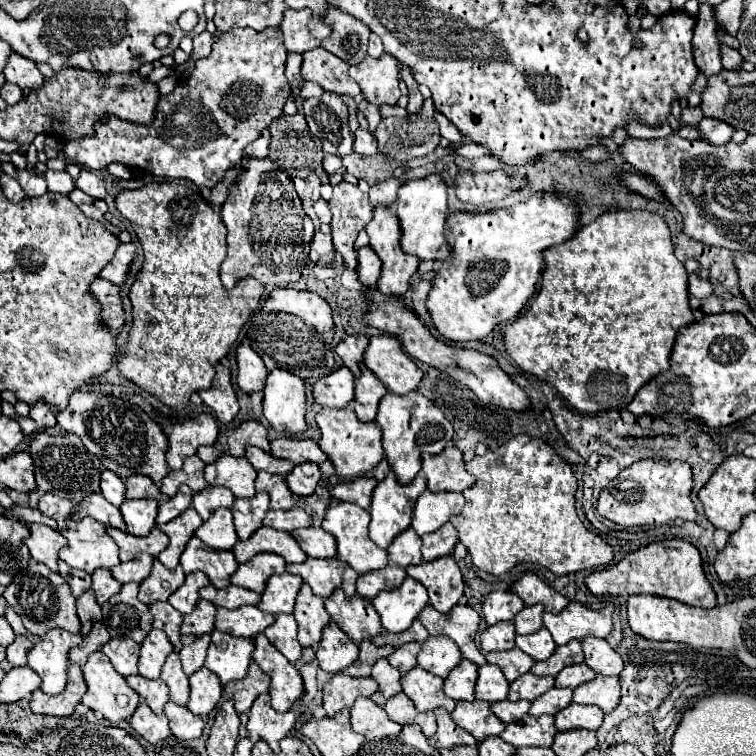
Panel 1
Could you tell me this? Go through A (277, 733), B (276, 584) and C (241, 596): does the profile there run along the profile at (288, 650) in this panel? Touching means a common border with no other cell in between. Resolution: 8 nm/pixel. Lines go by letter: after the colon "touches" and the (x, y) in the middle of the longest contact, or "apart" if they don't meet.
A: apart
B: touches (283, 613)
C: apart

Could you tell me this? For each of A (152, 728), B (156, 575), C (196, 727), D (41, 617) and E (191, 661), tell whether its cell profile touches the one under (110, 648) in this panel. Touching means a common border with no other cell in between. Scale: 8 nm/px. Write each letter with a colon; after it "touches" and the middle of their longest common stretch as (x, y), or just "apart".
A: apart
B: apart
C: apart
D: apart
E: apart

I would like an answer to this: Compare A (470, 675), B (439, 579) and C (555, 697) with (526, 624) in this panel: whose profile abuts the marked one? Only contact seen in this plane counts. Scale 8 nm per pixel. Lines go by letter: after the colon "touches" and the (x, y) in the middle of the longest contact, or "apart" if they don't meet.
A: apart
B: apart
C: apart

